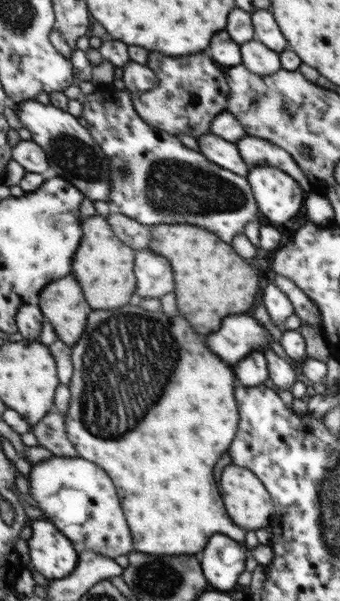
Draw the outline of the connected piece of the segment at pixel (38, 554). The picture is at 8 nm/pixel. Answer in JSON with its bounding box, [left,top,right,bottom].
[28,519,79,580]

